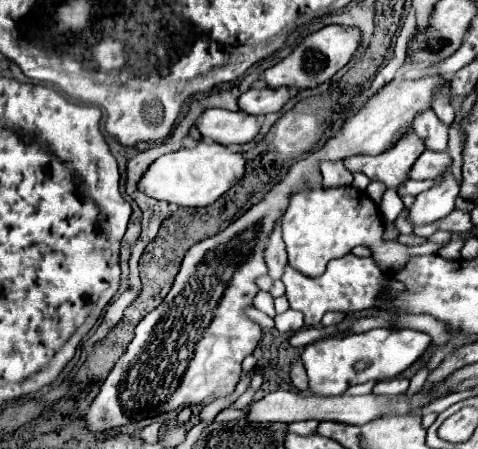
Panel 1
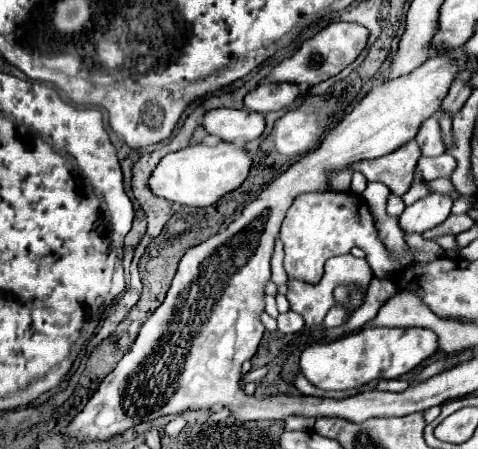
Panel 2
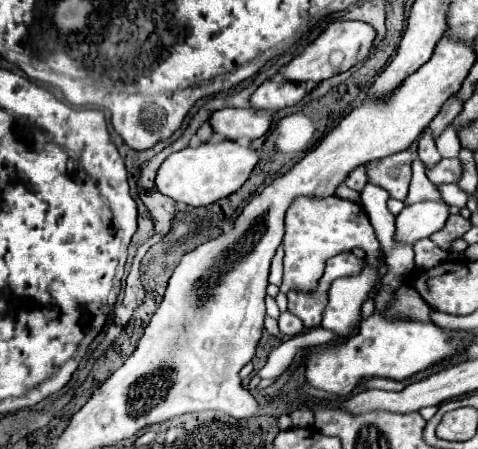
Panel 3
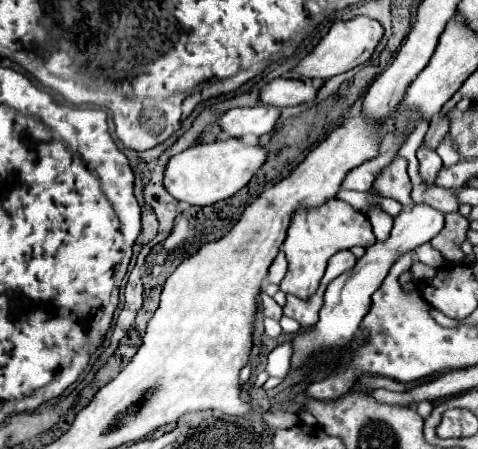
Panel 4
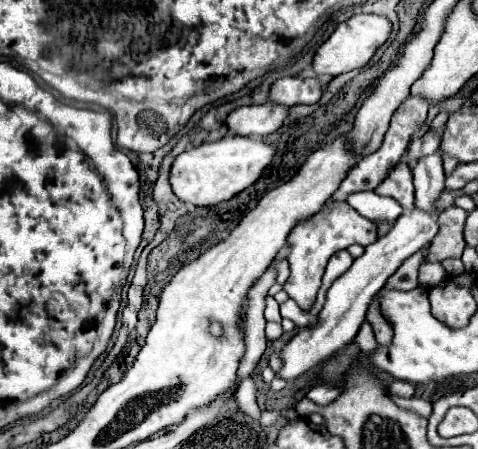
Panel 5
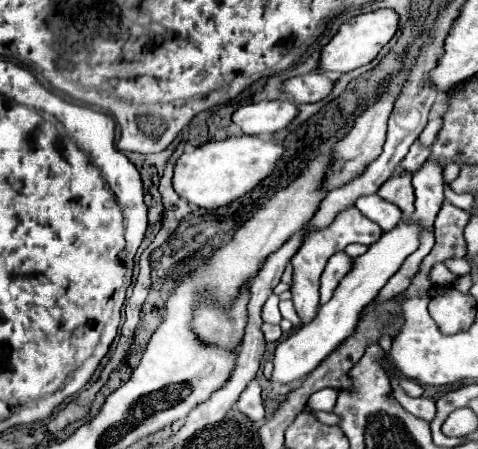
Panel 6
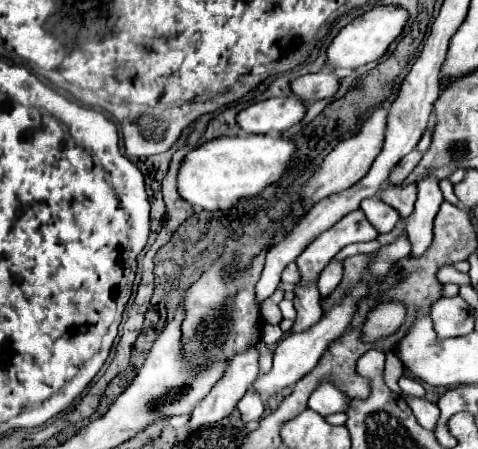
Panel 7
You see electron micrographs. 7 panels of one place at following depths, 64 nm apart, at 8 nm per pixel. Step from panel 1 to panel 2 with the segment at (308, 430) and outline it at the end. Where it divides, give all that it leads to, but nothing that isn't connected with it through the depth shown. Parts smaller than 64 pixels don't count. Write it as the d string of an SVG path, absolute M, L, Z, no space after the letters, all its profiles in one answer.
M290 416L286 420L286 430L310 430L314 426L314 418L302 418L302 416Z

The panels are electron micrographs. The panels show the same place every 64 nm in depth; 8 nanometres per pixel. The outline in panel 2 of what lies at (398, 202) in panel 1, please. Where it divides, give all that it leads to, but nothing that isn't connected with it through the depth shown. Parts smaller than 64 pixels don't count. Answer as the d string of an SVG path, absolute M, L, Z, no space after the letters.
M394 194L388 196L388 214L390 214L390 216L396 216L396 218L398 218L404 208L406 208L406 206L404 206L404 202L402 202L400 196L394 196Z

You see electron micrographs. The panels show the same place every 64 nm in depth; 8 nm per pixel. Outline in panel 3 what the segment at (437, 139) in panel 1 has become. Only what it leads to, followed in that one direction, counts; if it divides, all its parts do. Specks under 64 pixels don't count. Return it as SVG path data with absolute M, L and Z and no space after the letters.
M426 128L426 134L422 136L422 140L418 144L418 158L422 160L424 168L432 168L434 164L438 164L442 160L440 154L438 154L438 150L436 150L434 138L432 138L432 134L430 134L428 128Z

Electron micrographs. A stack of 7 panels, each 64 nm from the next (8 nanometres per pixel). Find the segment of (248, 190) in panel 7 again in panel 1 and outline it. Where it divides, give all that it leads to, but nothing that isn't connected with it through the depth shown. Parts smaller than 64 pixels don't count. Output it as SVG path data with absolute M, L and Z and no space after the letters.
M200 140L194 148L180 148L160 156L142 176L138 188L156 200L166 200L178 206L210 206L244 176L244 170L246 160L240 152Z

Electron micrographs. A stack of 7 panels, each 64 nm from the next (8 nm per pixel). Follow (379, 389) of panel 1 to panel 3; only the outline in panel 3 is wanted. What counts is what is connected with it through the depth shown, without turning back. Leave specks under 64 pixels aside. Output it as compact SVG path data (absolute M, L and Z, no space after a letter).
M368 378L368 380L360 380L360 386L364 388L380 388L380 390L404 390L404 382L394 382L388 378Z

